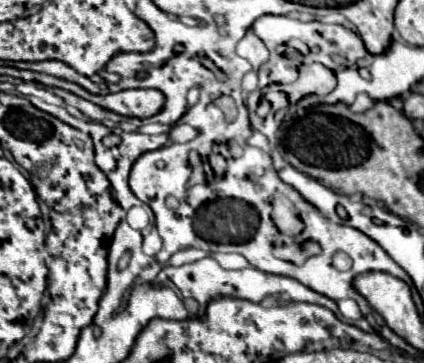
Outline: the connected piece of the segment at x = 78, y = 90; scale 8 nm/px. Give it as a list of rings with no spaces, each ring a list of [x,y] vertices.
[[[54,78],[54,88],[62,88],[62,90],[68,90],[84,100],[90,100],[106,110],[112,110],[116,114],[122,114],[122,116],[134,116],[134,118],[150,118],[154,114],[158,114],[162,108],[164,108],[164,102],[166,102],[166,96],[158,90],[152,90],[152,88],[138,88],[138,90],[122,90],[122,92],[116,92],[116,94],[106,94],[106,96],[100,96],[100,94],[92,94],[88,90],[84,90],[82,86],[74,84],[74,82],[68,82],[68,80],[62,80],[62,78]]]

